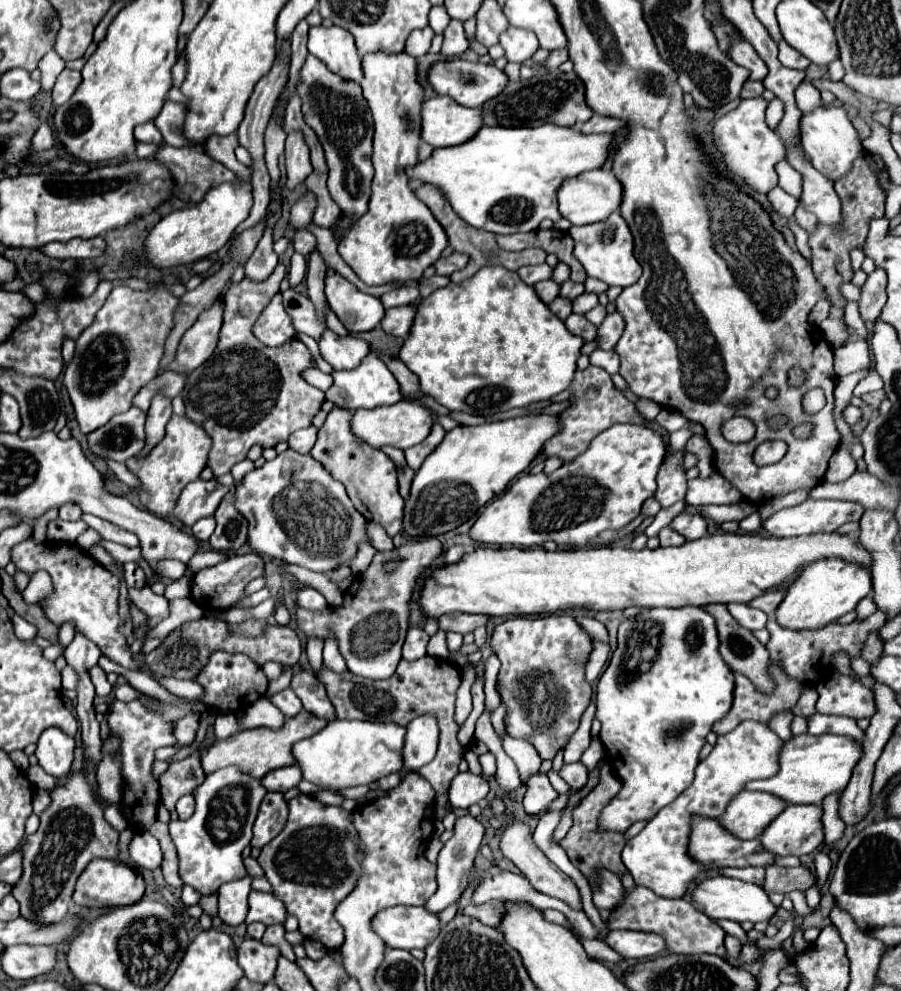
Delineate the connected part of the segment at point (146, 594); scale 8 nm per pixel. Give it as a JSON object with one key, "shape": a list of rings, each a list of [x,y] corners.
{"shape":[[[130,587],[128,589],[128,595],[130,595],[130,601],[148,615],[150,619],[150,629],[156,627],[162,619],[168,617],[168,601],[162,597],[162,595],[156,595],[152,593],[150,587],[142,587],[142,589],[134,589]]]}

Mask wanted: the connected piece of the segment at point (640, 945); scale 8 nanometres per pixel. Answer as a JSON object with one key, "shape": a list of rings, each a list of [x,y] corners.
{"shape":[[[610,931],[604,937],[604,943],[626,959],[642,959],[658,955],[664,951],[666,945],[660,935],[642,931]]]}

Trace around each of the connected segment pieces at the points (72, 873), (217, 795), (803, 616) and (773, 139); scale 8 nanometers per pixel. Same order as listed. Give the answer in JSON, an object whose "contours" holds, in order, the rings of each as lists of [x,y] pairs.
{"contours":[[[[84,771],[72,773],[66,781],[62,781],[58,787],[54,787],[50,791],[50,799],[52,799],[52,803],[40,815],[38,831],[34,835],[28,835],[22,849],[20,849],[24,873],[18,879],[18,883],[12,887],[12,895],[20,903],[20,915],[30,921],[38,921],[38,923],[58,923],[66,917],[68,903],[72,901],[76,879],[92,859],[96,859],[96,857],[118,859],[118,855],[120,855],[120,849],[118,849],[120,833],[104,819],[106,803],[94,793],[92,783]]],[[[224,767],[206,775],[204,783],[194,791],[194,815],[186,821],[170,823],[184,885],[194,887],[202,895],[214,895],[222,883],[246,877],[242,851],[252,839],[252,825],[266,793],[260,779],[252,779],[238,767]]],[[[822,559],[818,563],[808,565],[796,583],[792,583],[786,591],[784,601],[776,609],[776,621],[786,629],[822,629],[834,623],[848,611],[854,611],[858,601],[864,599],[872,591],[870,571],[856,563],[846,563],[842,559]]],[[[764,97],[742,99],[736,109],[728,111],[722,119],[714,125],[714,145],[718,151],[718,163],[726,166],[723,170],[734,180],[742,180],[758,193],[768,193],[772,187],[778,185],[778,175],[774,171],[780,159],[786,159],[784,143],[780,143],[780,135],[770,129],[764,121],[768,101]]]]}

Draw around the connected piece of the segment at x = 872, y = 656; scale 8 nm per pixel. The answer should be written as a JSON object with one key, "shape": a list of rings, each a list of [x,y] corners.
{"shape":[[[872,633],[862,649],[862,657],[868,661],[868,663],[876,663],[880,657],[882,657],[882,641],[878,639],[878,633]]]}

